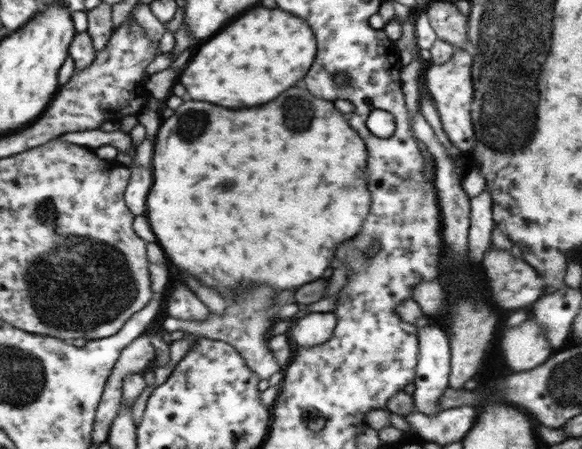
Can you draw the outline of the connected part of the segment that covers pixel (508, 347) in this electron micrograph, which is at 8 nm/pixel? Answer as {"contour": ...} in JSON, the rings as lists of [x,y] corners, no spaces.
{"contour":[[[534,318],[523,321],[513,329],[507,329],[502,349],[507,365],[515,373],[529,371],[553,357],[543,327]]]}

